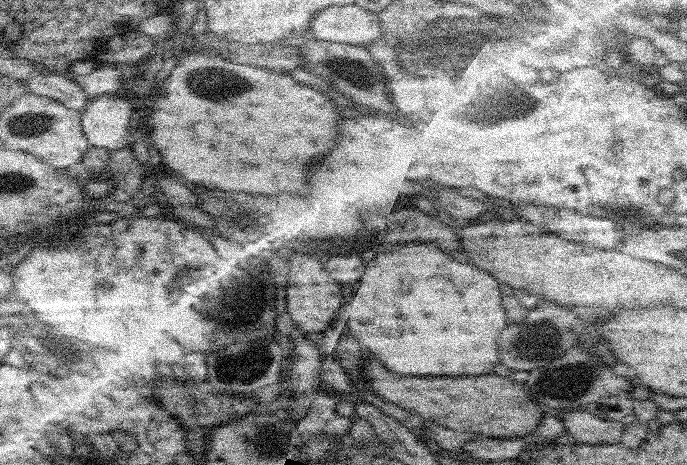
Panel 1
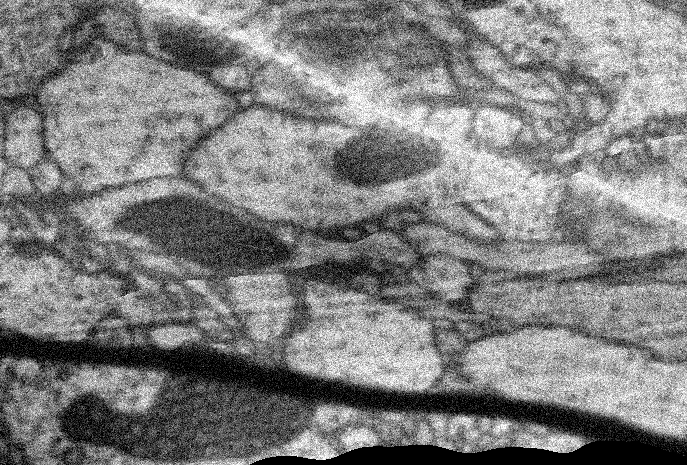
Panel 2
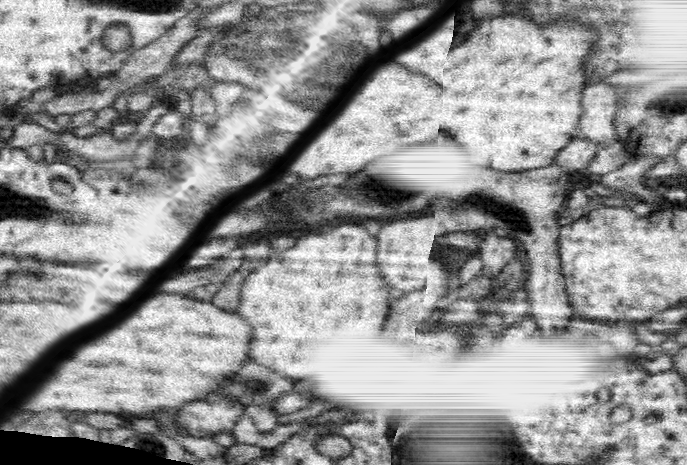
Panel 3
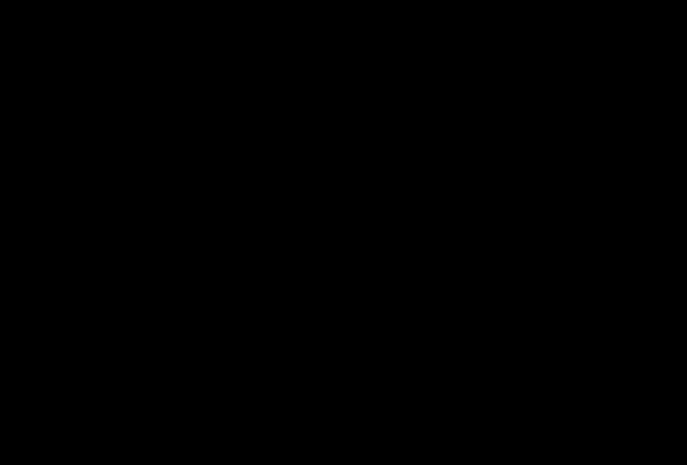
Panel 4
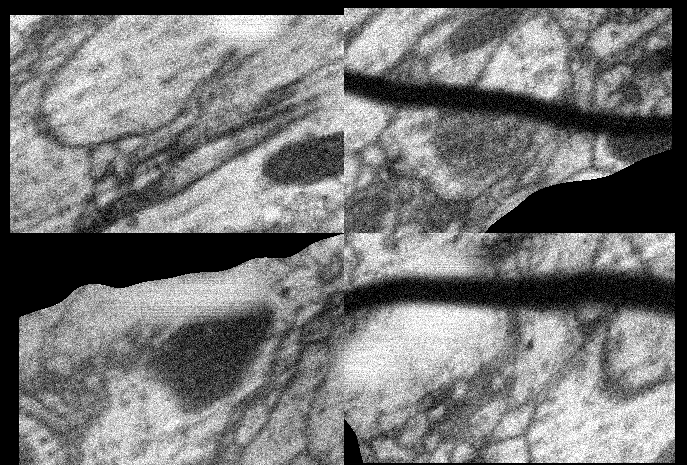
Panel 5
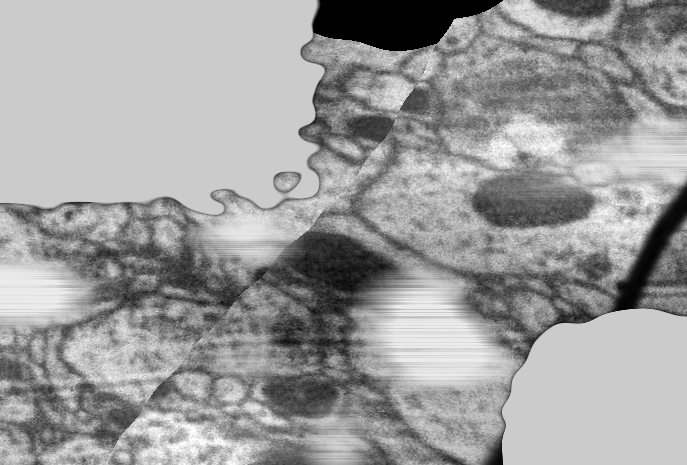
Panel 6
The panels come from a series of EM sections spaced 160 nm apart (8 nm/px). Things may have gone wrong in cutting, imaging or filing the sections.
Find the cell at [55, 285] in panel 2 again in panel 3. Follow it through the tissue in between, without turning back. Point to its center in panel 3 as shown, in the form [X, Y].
[618, 267]

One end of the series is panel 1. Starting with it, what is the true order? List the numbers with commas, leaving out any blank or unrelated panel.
1, 6, 2, 3, 5

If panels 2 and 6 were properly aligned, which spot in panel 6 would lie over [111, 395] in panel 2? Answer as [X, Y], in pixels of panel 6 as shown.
[177, 462]

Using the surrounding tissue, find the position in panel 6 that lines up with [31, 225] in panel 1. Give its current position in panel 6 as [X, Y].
[92, 300]

